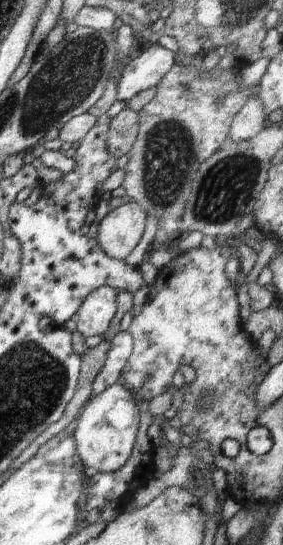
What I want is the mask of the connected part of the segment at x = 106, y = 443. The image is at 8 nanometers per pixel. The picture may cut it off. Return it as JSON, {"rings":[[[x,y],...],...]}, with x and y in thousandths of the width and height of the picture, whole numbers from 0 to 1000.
{"rings":[[[431,699],[318,730],[279,761],[276,782],[258,793],[272,833],[304,857],[336,861],[343,868],[396,868],[449,848],[495,780],[488,743],[481,727]]]}

